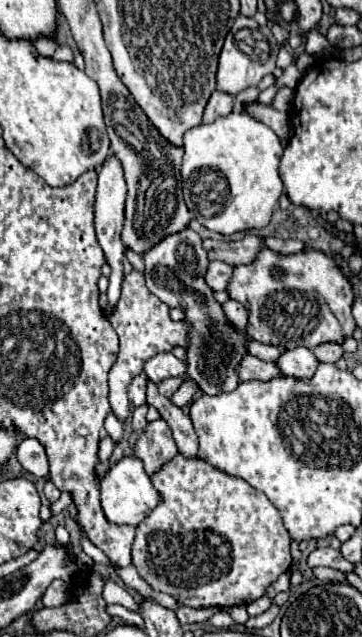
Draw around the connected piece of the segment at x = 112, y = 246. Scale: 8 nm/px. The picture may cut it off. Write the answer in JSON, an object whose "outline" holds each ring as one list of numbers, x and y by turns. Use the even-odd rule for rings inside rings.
{"outline":[[109,155,107,161,101,165,99,169,99,183,97,183,97,201,95,201,95,231,97,231,97,239,99,245,105,251,107,263,111,265,111,275,109,275,109,289,107,289,107,297,109,297,109,307,105,315,111,315,113,307,119,301,119,291,121,291,121,281,123,281,123,261,125,261,125,249,123,249,123,241,121,241,121,231,123,231,123,213,125,213,125,195,127,195,127,187,125,187,125,177,123,177,123,167,121,161,115,155]]}

